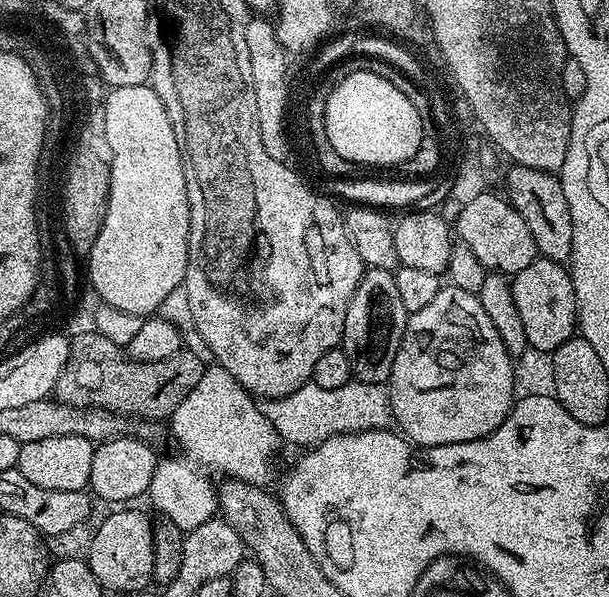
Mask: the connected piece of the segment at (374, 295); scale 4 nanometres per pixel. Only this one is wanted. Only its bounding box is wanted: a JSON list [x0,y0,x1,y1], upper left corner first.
[341,268,409,385]

